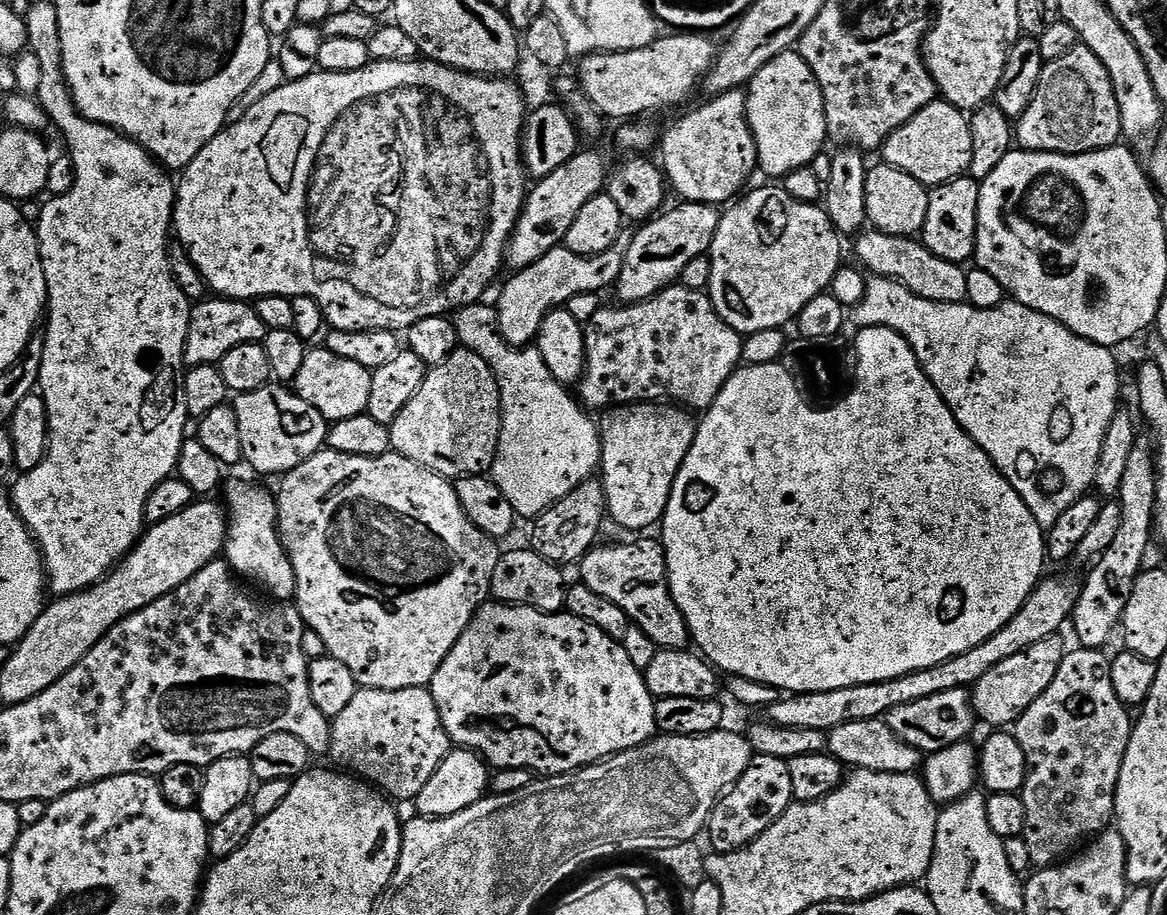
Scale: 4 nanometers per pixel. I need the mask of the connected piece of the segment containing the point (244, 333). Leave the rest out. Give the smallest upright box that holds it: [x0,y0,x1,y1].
[184,298,270,368]

